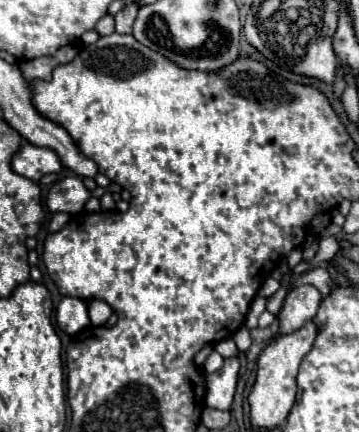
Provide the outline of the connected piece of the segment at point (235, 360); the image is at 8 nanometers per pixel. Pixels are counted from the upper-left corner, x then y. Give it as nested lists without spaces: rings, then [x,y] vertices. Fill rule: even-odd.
[[[233,355],[225,359],[223,367],[215,373],[205,375],[207,379],[207,395],[205,395],[205,405],[213,409],[223,409],[227,411],[233,403],[235,395],[235,385],[237,385],[237,375],[239,375],[239,355]]]

